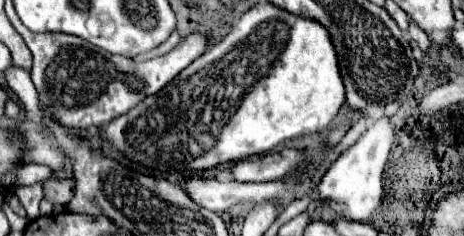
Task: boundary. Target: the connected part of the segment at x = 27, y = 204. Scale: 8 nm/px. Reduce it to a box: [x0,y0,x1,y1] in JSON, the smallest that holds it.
[16,182,42,220]

